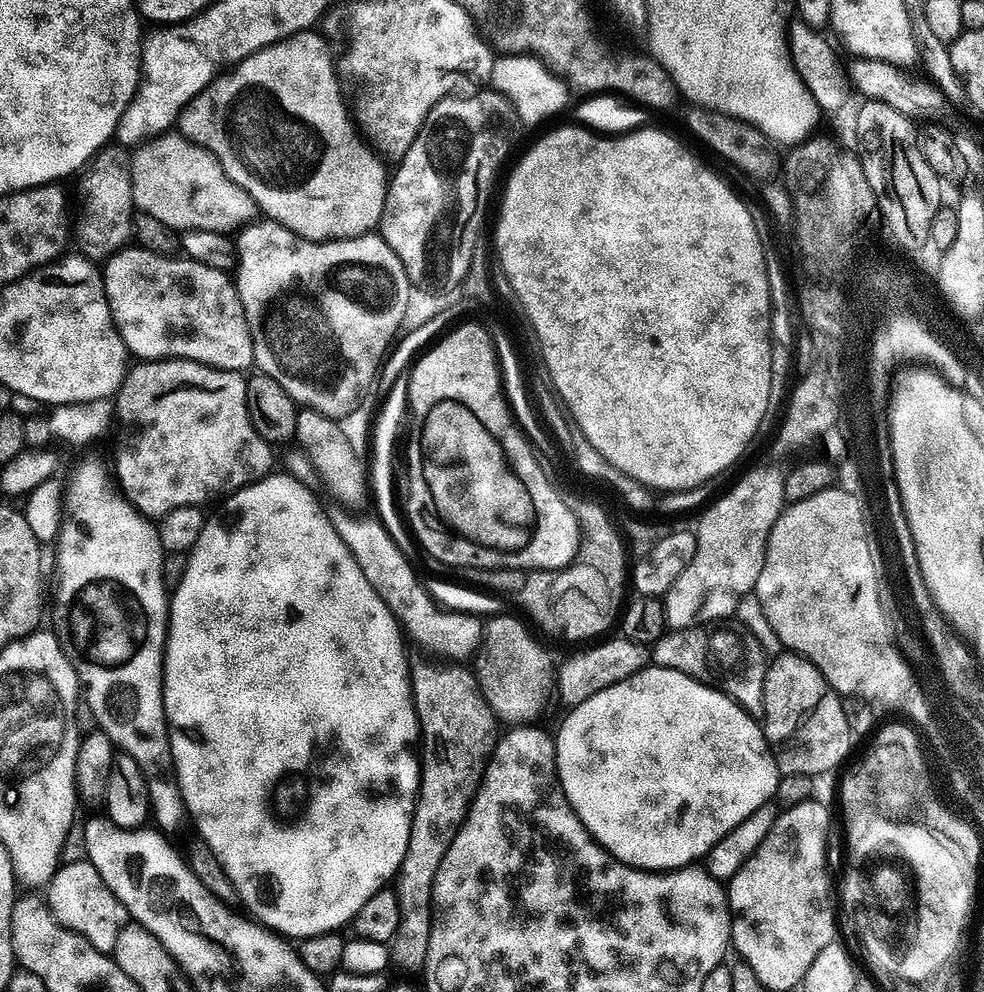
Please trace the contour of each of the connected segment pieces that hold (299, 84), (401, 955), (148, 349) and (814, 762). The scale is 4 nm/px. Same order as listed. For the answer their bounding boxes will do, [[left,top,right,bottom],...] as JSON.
[[178,30,390,241],[390,656,498,970],[102,246,253,372],[762,650,854,778]]

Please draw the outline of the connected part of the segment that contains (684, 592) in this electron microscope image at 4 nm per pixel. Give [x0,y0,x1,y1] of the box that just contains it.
[662,468,786,629]

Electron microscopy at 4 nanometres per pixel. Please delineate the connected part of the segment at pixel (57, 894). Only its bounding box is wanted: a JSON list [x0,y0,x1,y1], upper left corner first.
[46,858,130,954]

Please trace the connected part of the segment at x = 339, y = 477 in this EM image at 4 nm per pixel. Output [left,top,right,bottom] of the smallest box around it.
[294,407,368,510]

